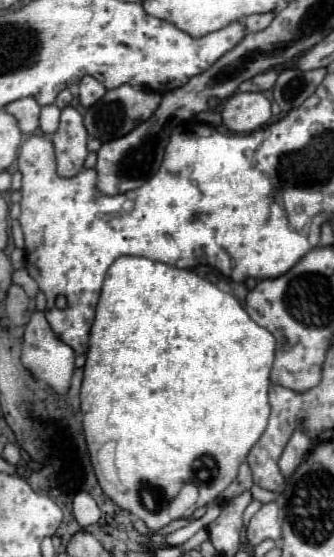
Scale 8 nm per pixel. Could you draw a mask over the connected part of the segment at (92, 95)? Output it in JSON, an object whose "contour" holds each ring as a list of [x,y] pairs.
{"contour":[[[84,76],[80,82],[80,104],[84,108],[92,106],[94,102],[98,102],[104,96],[106,88],[102,86],[102,82],[98,82],[94,76]]]}

